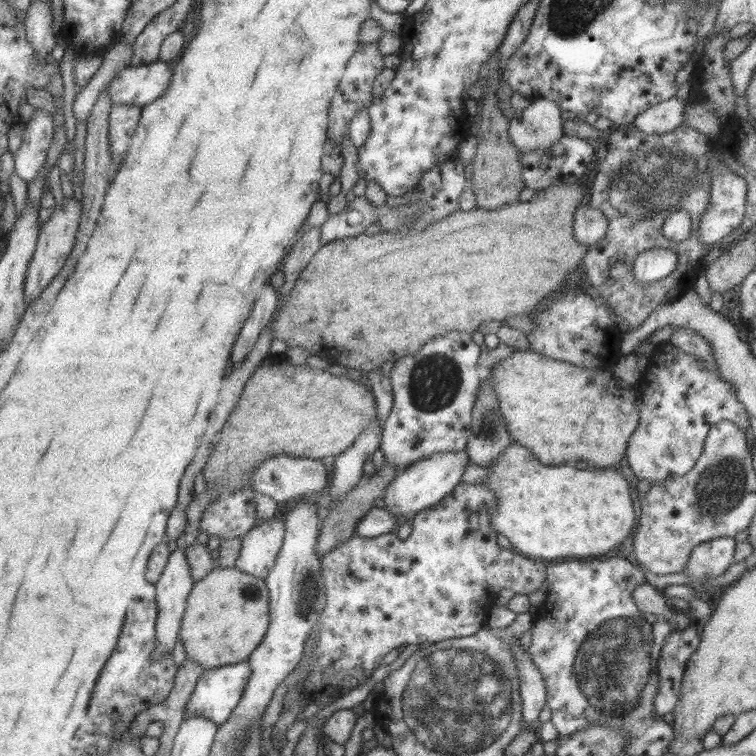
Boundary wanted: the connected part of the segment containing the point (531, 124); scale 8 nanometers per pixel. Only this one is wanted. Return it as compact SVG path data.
M539 97L528 102L527 107L521 110L519 116L508 120L507 135L509 135L511 143L515 145L519 156L525 153L525 151L533 151L533 149L543 152L547 147L551 147L553 143L557 143L561 136L565 135L562 130L564 117L565 115L559 111L554 102Z

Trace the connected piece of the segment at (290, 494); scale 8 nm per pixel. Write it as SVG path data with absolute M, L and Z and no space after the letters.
M279 454L278 456L271 456L263 460L258 466L253 467L248 486L254 492L273 498L276 503L291 499L295 499L298 502L305 499L314 500L325 490L325 485L328 481L328 478L326 478L328 469L319 459L313 460Z

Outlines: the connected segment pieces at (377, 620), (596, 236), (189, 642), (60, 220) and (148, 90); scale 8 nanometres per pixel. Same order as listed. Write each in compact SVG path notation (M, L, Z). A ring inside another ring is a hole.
M460 483L455 486L455 489L444 497L439 503L434 504L432 507L417 511L415 513L412 530L405 539L399 539L396 534L385 533L373 538L361 537L359 535L350 536L345 542L342 542L340 546L332 548L330 552L327 552L321 562L321 575L323 575L323 594L325 600L323 600L323 610L319 612L319 618L315 620L309 637L314 640L315 647L311 649L311 655L307 661L307 665L303 668L306 675L301 680L298 680L295 684L288 686L288 694L283 700L281 711L289 708L289 704L293 704L295 700L300 700L303 705L300 705L301 710L304 710L307 705L317 705L318 708L324 703L328 705L331 702L327 702L332 699L332 702L356 687L358 684L363 684L371 676L371 672L379 666L383 656L387 654L393 648L402 648L408 644L419 644L421 642L439 642L441 640L447 640L449 638L461 638L462 636L471 636L474 632L477 632L483 625L483 604L489 604L495 600L493 594L497 594L502 588L509 588L514 593L529 594L529 592L535 592L541 583L546 580L545 569L546 565L543 562L537 562L537 559L531 559L525 556L515 553L513 550L505 550L505 548L497 545L495 531L491 530L489 525L489 516L491 511L495 508L496 497L494 493L486 486L482 484L464 484Z
M581 203L574 213L573 237L577 242L589 248L605 234L607 224L607 218L601 209L591 208L587 203Z
M235 567L211 569L204 577L194 581L186 598L186 608L177 636L183 643L185 658L199 663L203 670L247 661L249 654L255 650L255 646L259 644L267 630L267 624L269 624L268 600L268 590L264 579L247 575Z
M64 197L61 204L54 206L51 215L41 225L35 250L27 264L27 270L24 273L23 280L23 301L25 304L31 303L33 299L39 296L45 287L53 280L53 277L61 271L63 263L67 260L67 255L73 249L75 242L75 233L78 229L80 215L82 214L81 203L77 200Z
M159 58L143 66L126 66L118 72L117 77L105 86L111 105L137 105L142 107L153 102L165 92L165 88L171 83L172 68L172 62L162 61Z

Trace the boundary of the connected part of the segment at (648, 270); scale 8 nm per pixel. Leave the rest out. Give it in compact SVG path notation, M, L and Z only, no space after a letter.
M650 248L633 259L630 268L639 285L658 284L675 268L675 253L666 248Z

